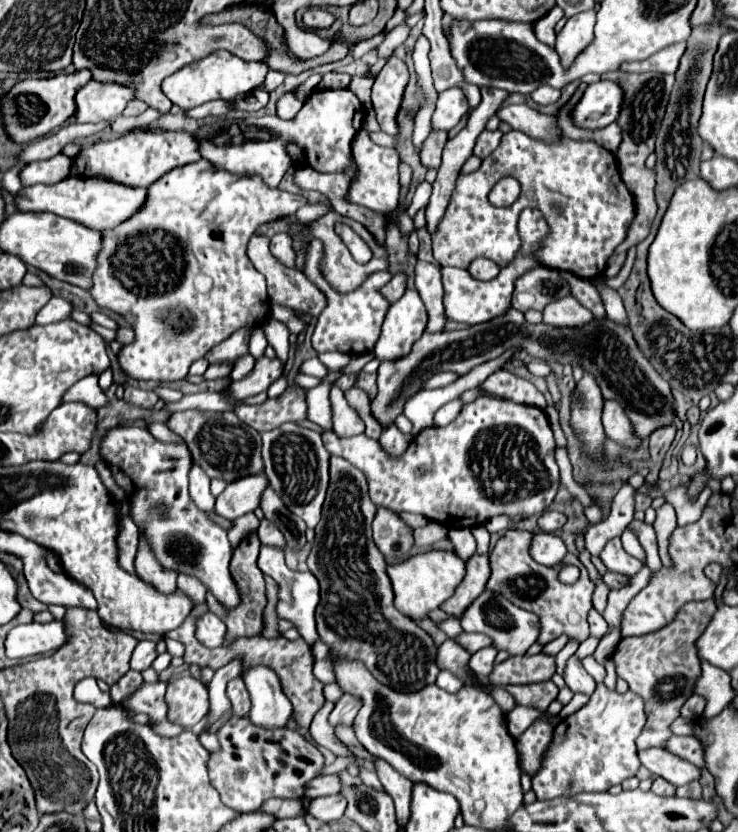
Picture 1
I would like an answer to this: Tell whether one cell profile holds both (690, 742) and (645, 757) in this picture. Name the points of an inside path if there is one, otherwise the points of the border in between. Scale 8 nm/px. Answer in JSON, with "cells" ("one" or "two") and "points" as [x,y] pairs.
{"cells":"two","points":[[664,747],[668,752],[687,760],[690,764],[694,764],[694,766],[700,769]]}

